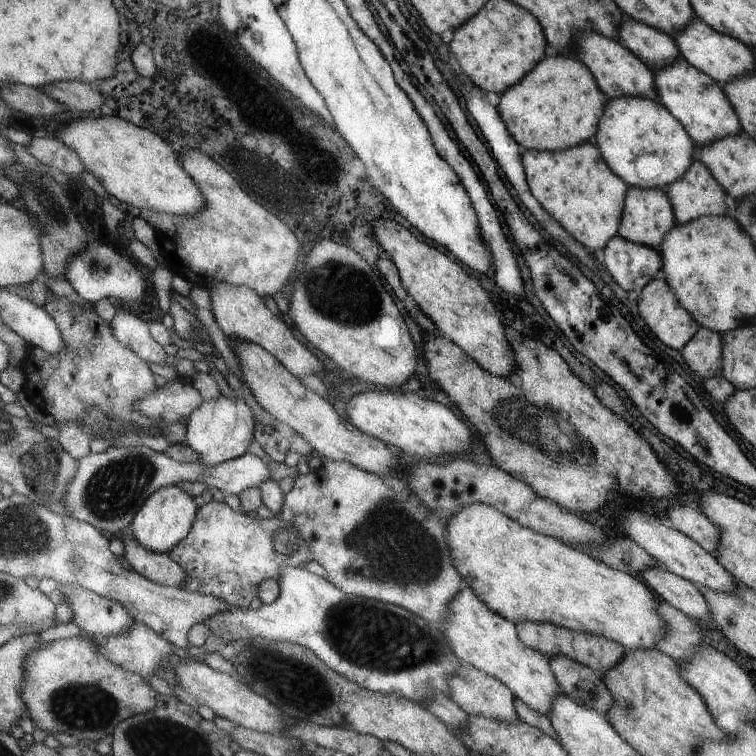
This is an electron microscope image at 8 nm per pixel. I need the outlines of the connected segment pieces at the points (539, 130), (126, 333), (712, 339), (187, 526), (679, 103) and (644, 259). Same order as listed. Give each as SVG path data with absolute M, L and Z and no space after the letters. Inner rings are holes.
M570 56L542 60L522 84L516 84L500 98L497 110L502 112L502 120L510 124L514 140L536 150L564 150L590 140L604 110L604 96L602 92L598 96L593 73L578 58Z
M117 310L116 316L109 322L116 334L117 340L136 352L146 362L158 363L162 366L167 364L168 354L164 348L150 336L149 324L129 314L124 310Z
M701 326L681 352L690 369L704 380L723 376L724 342L720 333Z
M176 485L160 488L146 500L133 523L129 525L130 538L134 538L142 548L150 552L169 553L192 531L196 515L196 502L184 490Z
M681 56L666 64L664 68L654 68L658 101L677 118L693 140L694 146L708 146L726 136L738 135L742 126L736 110L725 96L721 83L694 68Z
M617 235L604 250L604 267L626 292L639 292L654 280L658 271L664 271L664 258L659 248L637 244Z

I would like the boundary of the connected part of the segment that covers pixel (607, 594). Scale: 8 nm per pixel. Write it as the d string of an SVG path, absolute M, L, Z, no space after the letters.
M470 504L464 506L458 514L450 514L450 554L454 556L454 565L462 572L466 585L484 601L489 609L507 620L518 622L552 622L566 626L569 630L590 632L614 640L628 652L634 650L659 650L666 642L666 635L673 632L666 618L662 616L661 599L641 580L629 573L612 570L604 562L594 560L592 556L570 548L556 538L542 536L530 528L520 526L516 520L508 519L491 505Z

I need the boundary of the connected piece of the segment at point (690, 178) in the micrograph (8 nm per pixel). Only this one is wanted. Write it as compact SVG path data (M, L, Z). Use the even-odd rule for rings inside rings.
M694 159L685 176L668 184L664 190L672 202L676 224L690 223L698 216L726 215L725 191L699 160Z

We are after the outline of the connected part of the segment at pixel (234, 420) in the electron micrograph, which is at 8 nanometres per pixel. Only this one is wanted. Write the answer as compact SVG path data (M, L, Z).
M221 395L220 398L203 402L189 417L187 424L188 435L185 443L200 456L198 464L216 466L216 464L230 462L247 453L248 446L254 438L256 421L253 409L240 396L226 398Z

